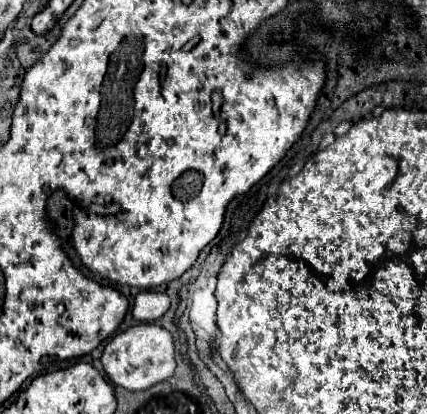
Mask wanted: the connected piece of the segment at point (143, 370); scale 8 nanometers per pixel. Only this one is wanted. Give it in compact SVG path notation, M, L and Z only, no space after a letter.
M139 323L118 333L102 353L102 365L112 383L128 391L144 391L172 377L176 369L174 341L170 331L154 323Z

